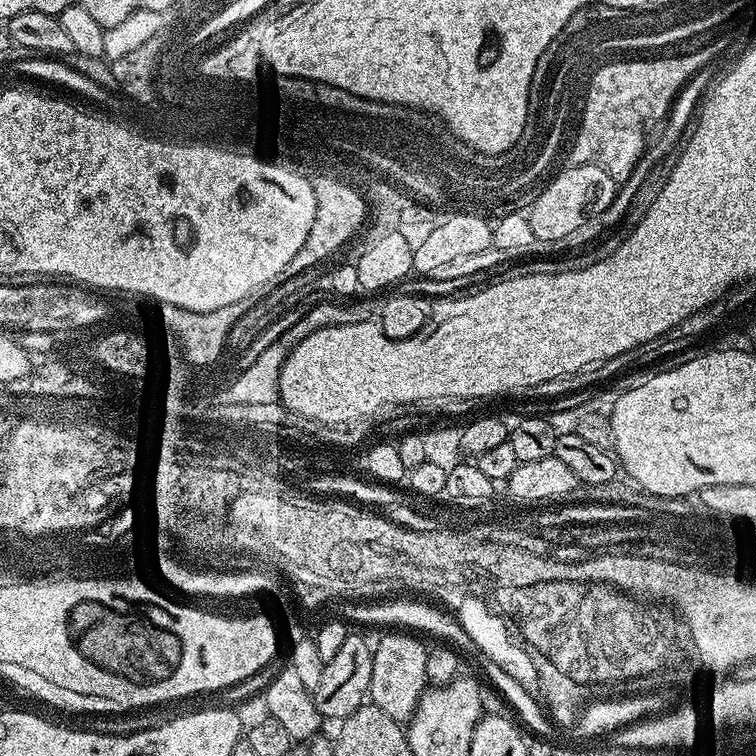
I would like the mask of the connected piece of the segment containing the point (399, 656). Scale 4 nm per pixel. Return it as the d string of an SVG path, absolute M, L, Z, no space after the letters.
M388 630L380 641L375 641L372 657L374 674L370 678L368 695L371 703L377 704L390 718L401 722L412 719L414 710L420 701L420 695L429 687L430 681L426 672L429 645L424 645L419 635L408 630Z

